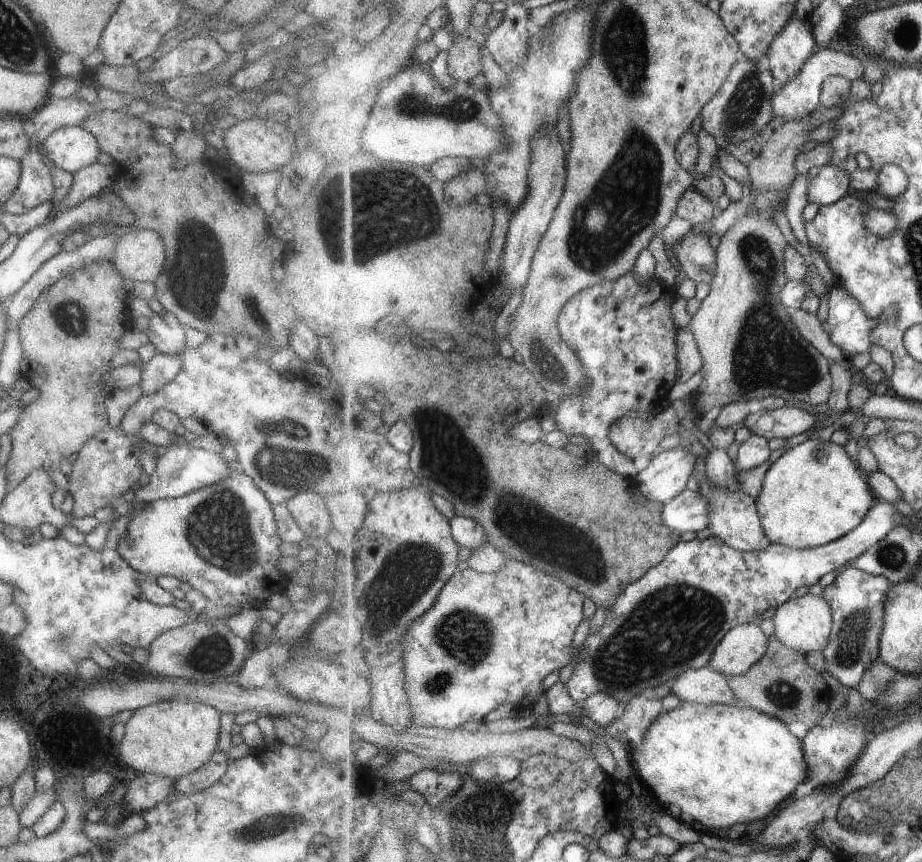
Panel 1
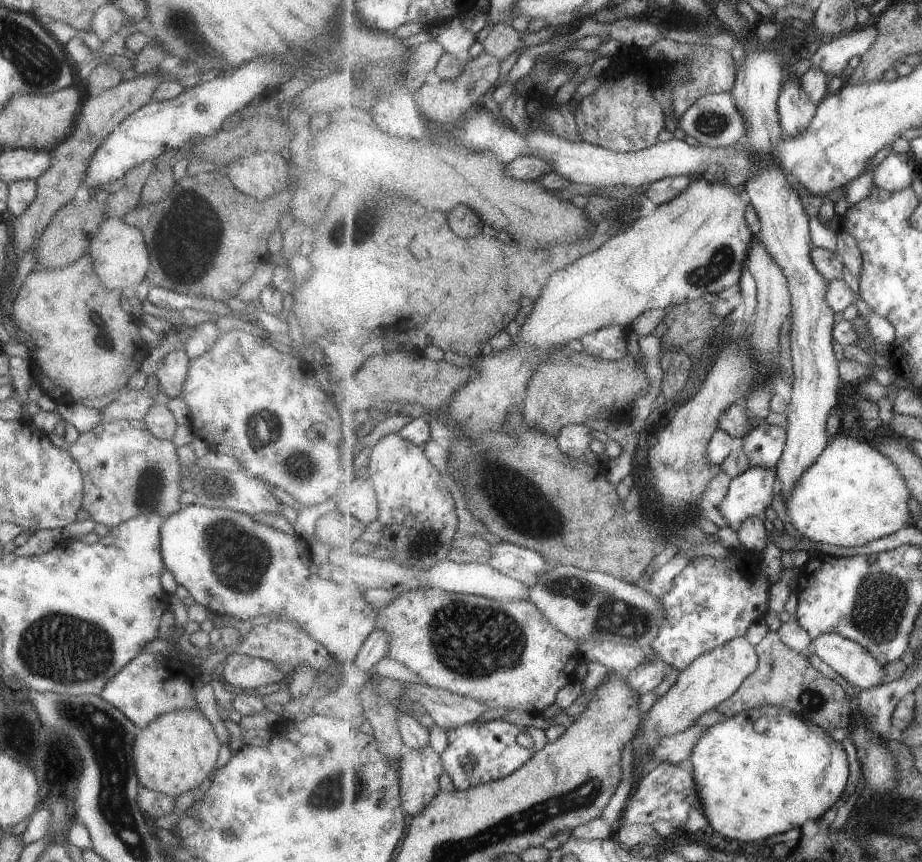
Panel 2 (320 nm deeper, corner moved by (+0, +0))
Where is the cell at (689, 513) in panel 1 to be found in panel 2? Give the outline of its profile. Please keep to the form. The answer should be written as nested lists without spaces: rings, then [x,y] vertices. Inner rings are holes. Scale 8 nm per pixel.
[[[751,467],[729,483],[728,491],[719,505],[719,512],[736,532],[749,517],[767,520],[767,510],[775,498],[776,470]]]

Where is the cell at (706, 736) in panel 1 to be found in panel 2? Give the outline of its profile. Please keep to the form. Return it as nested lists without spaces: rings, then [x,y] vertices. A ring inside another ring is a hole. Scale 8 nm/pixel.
[[[774,706],[744,710],[734,717],[727,717],[724,721],[710,726],[708,732],[699,739],[697,746],[695,746],[689,763],[696,778],[698,793],[705,805],[708,822],[715,831],[718,831],[725,838],[741,840],[741,842],[749,845],[763,842],[765,838],[785,834],[793,828],[800,830],[807,820],[821,821],[833,807],[837,807],[841,803],[840,798],[847,788],[847,782],[849,782],[849,760],[847,760],[847,752],[845,752],[841,743],[835,742],[830,732],[821,728],[818,724],[804,719],[792,710]]]

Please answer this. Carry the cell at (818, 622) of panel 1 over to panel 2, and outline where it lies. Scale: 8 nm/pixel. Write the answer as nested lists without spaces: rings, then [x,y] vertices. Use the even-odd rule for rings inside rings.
[[[825,633],[813,640],[811,645],[815,654],[849,684],[863,690],[875,690],[884,684],[885,668],[873,653],[857,642],[840,634]]]

